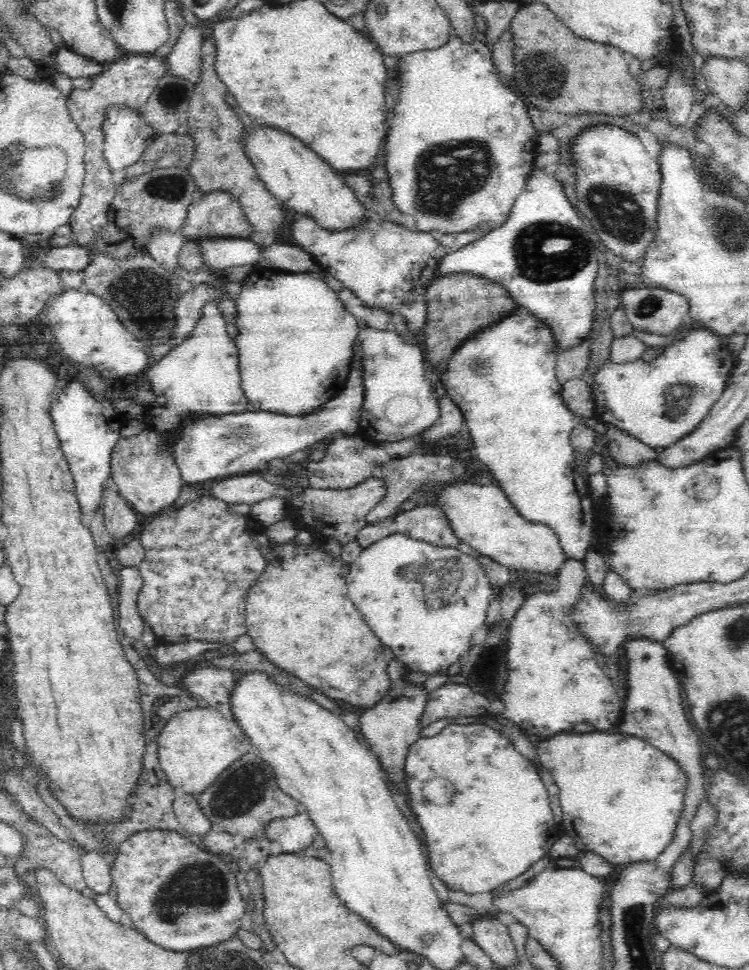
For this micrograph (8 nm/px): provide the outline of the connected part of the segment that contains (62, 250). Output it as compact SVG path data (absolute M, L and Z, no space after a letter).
M72 244L64 247L51 247L51 250L44 258L44 266L57 272L74 270L82 272L92 264L88 255L88 248L79 244Z

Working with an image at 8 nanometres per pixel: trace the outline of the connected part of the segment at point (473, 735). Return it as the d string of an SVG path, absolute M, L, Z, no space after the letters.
M451 723L435 736L420 737L406 758L406 785L412 798L411 811L416 813L426 835L424 846L430 864L436 876L452 890L478 894L502 888L548 853L563 833L554 823L548 789L535 766L515 748L508 735L487 723Z

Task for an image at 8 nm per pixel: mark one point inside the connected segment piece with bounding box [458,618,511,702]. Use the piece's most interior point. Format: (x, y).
(485, 670)

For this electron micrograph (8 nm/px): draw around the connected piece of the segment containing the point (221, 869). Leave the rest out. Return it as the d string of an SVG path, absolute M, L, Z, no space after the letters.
M168 830L135 832L120 844L111 865L113 885L117 889L117 901L123 911L128 911L132 924L142 931L148 940L168 950L184 952L212 946L230 939L241 928L246 904L234 873L218 854L205 850L199 841Z

